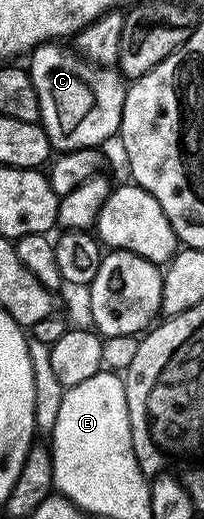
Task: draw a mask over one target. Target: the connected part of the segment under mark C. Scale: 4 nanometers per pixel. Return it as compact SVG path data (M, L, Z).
M56 41L40 44L31 52L32 64L27 64L26 70L32 76L34 93L38 93L39 124L48 134L57 152L77 151L87 147L99 148L108 138L115 136L120 129L122 109L124 108L125 80L119 70L111 67L98 67L86 59L80 58L75 51L67 46L59 47Z

